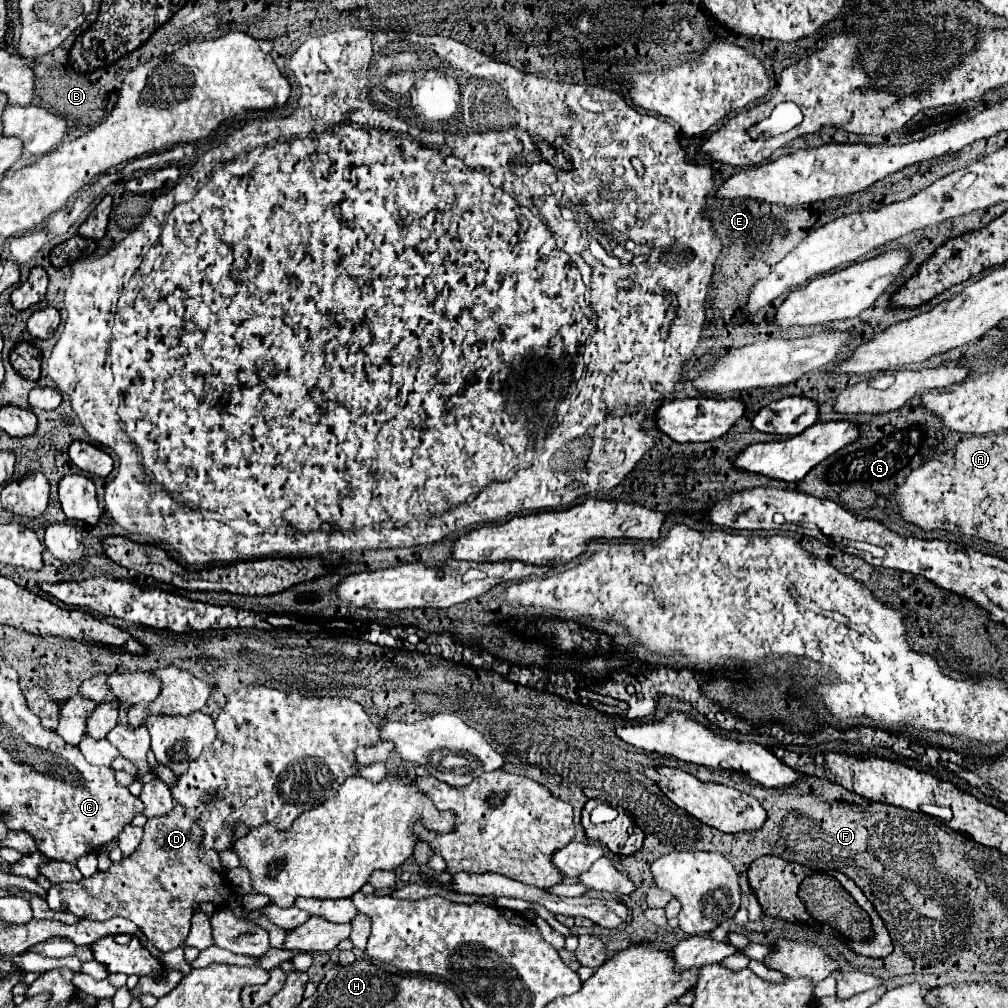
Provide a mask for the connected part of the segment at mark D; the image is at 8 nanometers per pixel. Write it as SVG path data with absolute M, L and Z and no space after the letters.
M176 806L168 816L162 818L150 818L144 826L144 838L138 850L122 858L120 864L112 864L106 872L96 872L90 878L82 878L80 882L64 882L58 886L52 886L48 890L46 902L52 910L66 910L72 914L78 914L80 918L88 920L110 920L114 916L122 916L132 920L138 928L144 930L148 940L160 950L170 952L184 944L188 936L188 924L192 908L200 902L214 902L216 906L224 906L228 900L228 884L226 884L226 870L222 868L218 860L218 852L202 852L198 850L198 844L202 840L202 830L196 826L196 818L184 812L182 806Z

